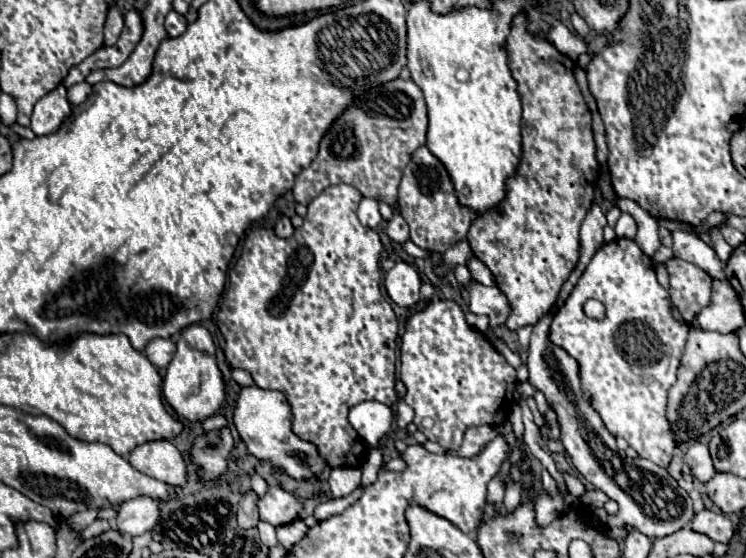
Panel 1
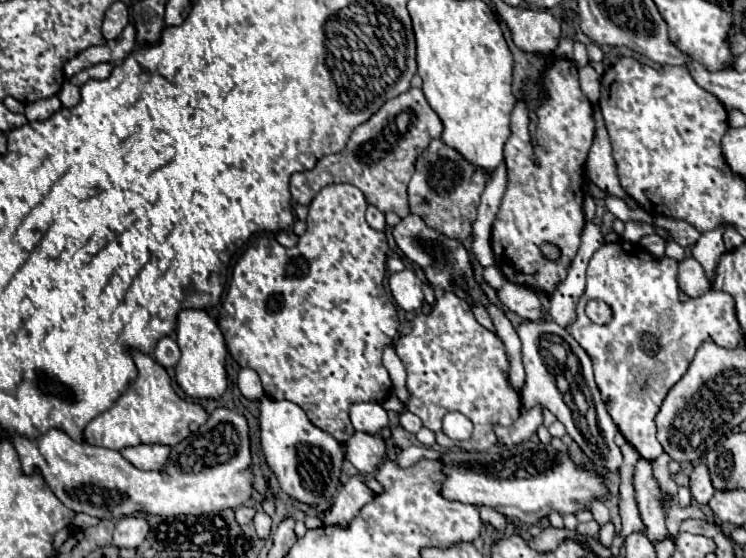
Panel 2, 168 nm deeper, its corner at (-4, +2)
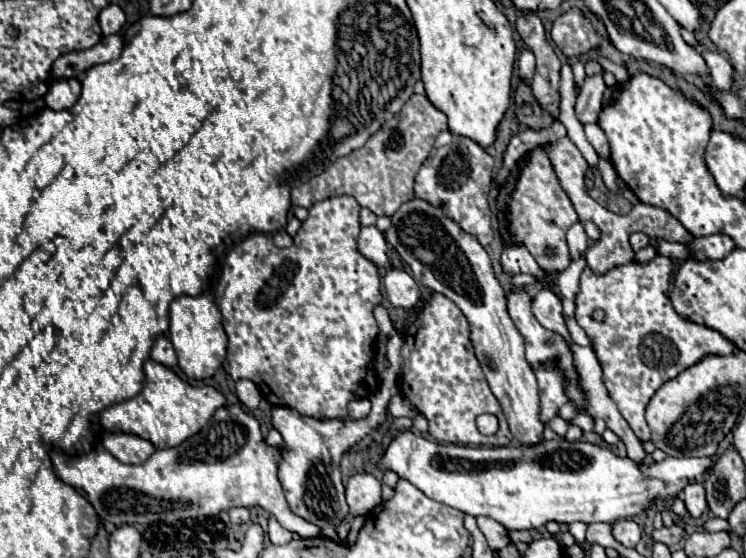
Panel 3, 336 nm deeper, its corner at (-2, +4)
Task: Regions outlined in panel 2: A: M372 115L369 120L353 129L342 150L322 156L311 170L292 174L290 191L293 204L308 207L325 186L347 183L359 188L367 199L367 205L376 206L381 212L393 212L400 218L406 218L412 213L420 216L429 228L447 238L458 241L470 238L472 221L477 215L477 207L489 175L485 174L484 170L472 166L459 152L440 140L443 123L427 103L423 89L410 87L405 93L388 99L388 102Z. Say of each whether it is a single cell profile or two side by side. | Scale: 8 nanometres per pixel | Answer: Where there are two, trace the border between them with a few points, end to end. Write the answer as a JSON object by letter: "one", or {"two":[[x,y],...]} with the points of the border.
{"A":{"two":[[439,138],[436,137],[415,160],[413,173],[407,185],[407,203],[410,212]]}}

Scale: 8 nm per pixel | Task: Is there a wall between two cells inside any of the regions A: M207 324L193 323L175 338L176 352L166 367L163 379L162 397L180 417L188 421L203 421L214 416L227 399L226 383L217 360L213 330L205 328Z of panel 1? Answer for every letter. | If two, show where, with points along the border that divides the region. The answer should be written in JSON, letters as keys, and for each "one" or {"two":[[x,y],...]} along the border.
{"A":"one"}

